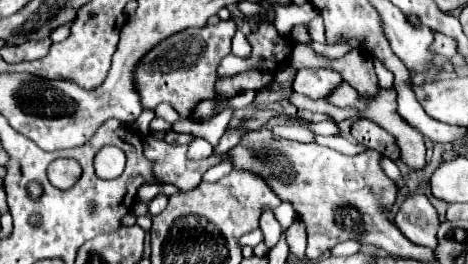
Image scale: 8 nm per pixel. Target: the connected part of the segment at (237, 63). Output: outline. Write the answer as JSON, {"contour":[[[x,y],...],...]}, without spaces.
{"contour":[[[261,19],[257,31],[247,35],[251,43],[251,55],[247,59],[227,55],[219,65],[219,75],[229,77],[245,71],[261,71],[261,73],[275,73],[285,69],[285,61],[289,61],[291,45],[285,37],[281,37],[269,19]]]}

